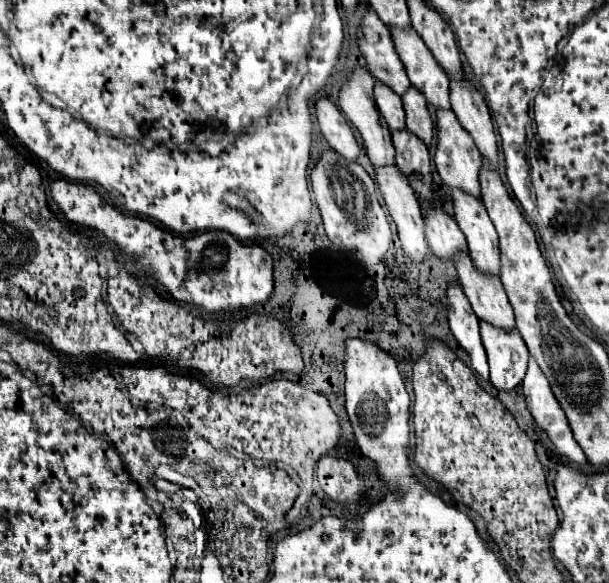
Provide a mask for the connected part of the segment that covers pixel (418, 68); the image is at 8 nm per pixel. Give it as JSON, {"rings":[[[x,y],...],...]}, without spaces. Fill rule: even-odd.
{"rings":[[[392,27],[390,33],[396,53],[406,67],[410,83],[424,93],[426,101],[432,107],[450,109],[448,75],[440,71],[440,65],[436,59],[432,59],[428,47],[424,47],[424,41],[416,35],[416,31],[400,31],[398,27]]]}

